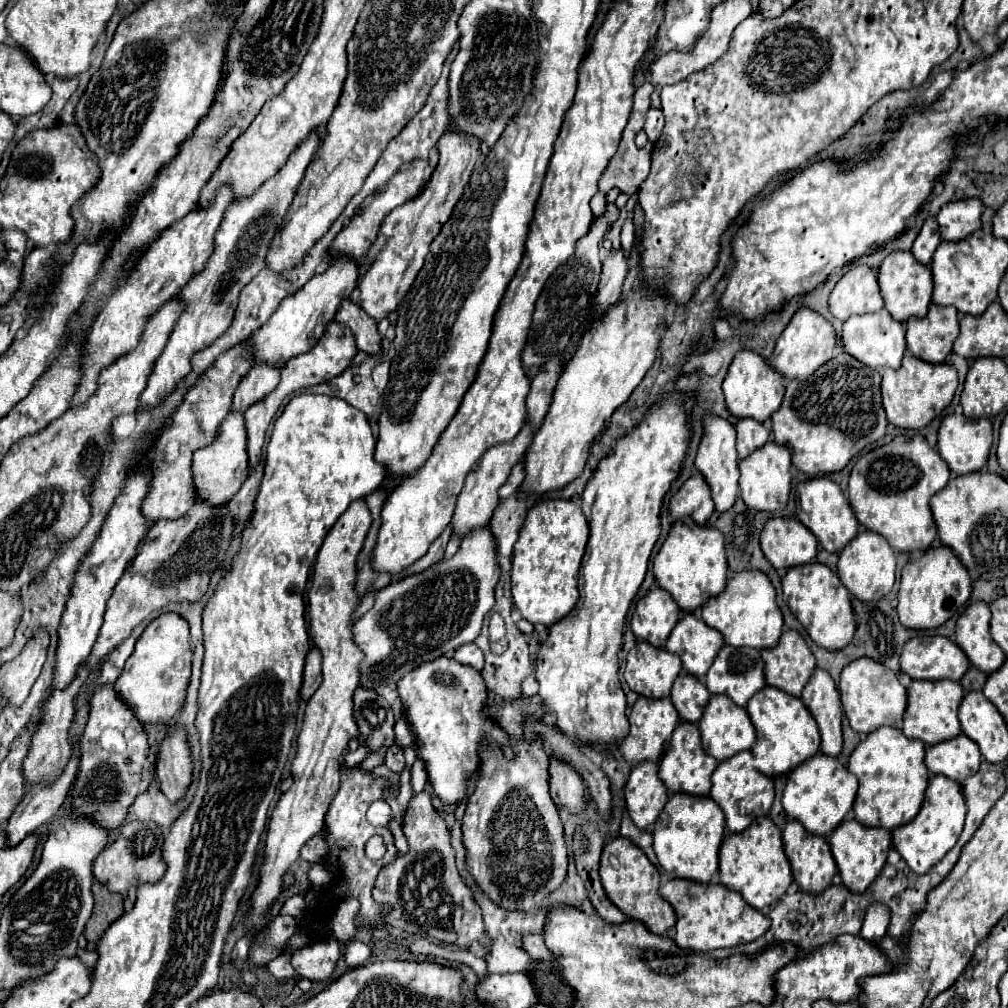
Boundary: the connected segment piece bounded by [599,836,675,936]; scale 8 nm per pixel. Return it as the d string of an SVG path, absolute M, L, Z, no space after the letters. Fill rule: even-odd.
M619 836L605 844L601 854L601 868L599 868L601 884L607 892L607 898L627 916L643 922L653 934L665 936L675 926L675 912L671 904L659 896L659 872L647 860L641 848L637 848L631 840Z

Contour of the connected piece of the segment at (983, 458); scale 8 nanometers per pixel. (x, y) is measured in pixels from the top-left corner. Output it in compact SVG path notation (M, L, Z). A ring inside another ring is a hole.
M949 414L941 422L937 450L943 456L943 460L947 462L949 470L959 476L985 468L991 444L993 444L993 426L987 418L979 418L979 422L975 422L975 420L965 418L963 414Z

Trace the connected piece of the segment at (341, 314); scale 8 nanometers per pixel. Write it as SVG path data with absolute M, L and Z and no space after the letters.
M347 298L341 302L341 308L335 316L337 322L349 326L355 334L357 348L367 352L369 356L381 356L381 336L377 332L377 322L369 318L357 304L349 302Z

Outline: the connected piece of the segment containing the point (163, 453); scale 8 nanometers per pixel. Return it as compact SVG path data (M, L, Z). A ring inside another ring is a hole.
M241 340L233 348L225 350L213 366L199 378L195 386L185 394L183 404L173 414L171 426L167 424L157 440L155 460L153 460L153 480L149 486L149 492L141 504L141 512L149 522L171 518L177 520L195 504L195 486L191 484L191 456L197 448L207 446L215 440L219 424L227 416L231 408L231 398L235 388L239 386L239 380L247 370L253 366L251 350L247 350L247 340Z

